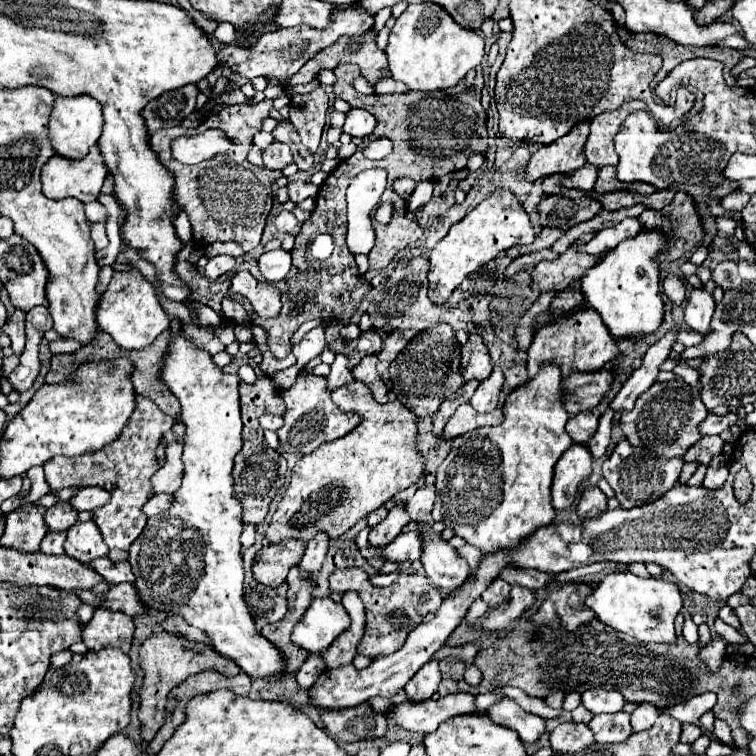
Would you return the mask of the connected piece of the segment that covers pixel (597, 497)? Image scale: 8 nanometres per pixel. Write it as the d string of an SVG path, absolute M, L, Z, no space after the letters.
M594 486L594 488L586 488L582 498L580 498L580 504L578 504L578 516L580 518L592 518L592 516L598 516L600 512L606 510L606 496Z

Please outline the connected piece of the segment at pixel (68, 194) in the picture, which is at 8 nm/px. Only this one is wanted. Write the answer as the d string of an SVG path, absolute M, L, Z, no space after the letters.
M96 146L78 162L52 156L42 168L42 192L52 200L78 198L86 204L98 198L106 174L108 170Z

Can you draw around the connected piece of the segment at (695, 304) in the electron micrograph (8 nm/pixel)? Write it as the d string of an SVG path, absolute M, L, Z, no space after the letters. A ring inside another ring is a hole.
M692 288L684 306L684 324L706 336L714 314L714 298L706 288Z

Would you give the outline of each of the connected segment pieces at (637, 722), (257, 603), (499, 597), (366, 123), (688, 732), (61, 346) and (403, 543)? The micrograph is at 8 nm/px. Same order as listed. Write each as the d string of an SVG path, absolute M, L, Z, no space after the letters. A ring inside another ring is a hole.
M640 702L638 708L630 716L632 716L634 732L640 732L640 730L646 730L646 728L650 728L654 724L654 720L658 718L658 708L654 704Z
M252 582L244 600L250 608L250 614L254 618L256 630L260 632L266 624L278 622L282 620L282 616L286 614L286 590L288 586L276 586L276 588L268 588L262 584Z
M496 578L496 580L490 584L490 588L482 594L482 600L484 600L490 608L494 608L494 606L500 606L502 602L506 602L508 596L510 596L510 584L504 582L502 578Z
M352 108L346 114L346 122L342 126L342 132L346 132L352 138L366 138L372 134L374 126L376 126L376 118L370 112Z
M684 724L682 726L682 742L686 742L686 744L692 744L700 734L702 734L702 730L696 724Z
M56 340L50 342L52 354L64 354L64 352L74 352L76 350L76 340Z
M402 530L402 534L398 534L386 550L380 552L380 558L386 562L412 562L418 560L418 554L422 554L422 550L418 550L418 534L414 534L414 530Z

